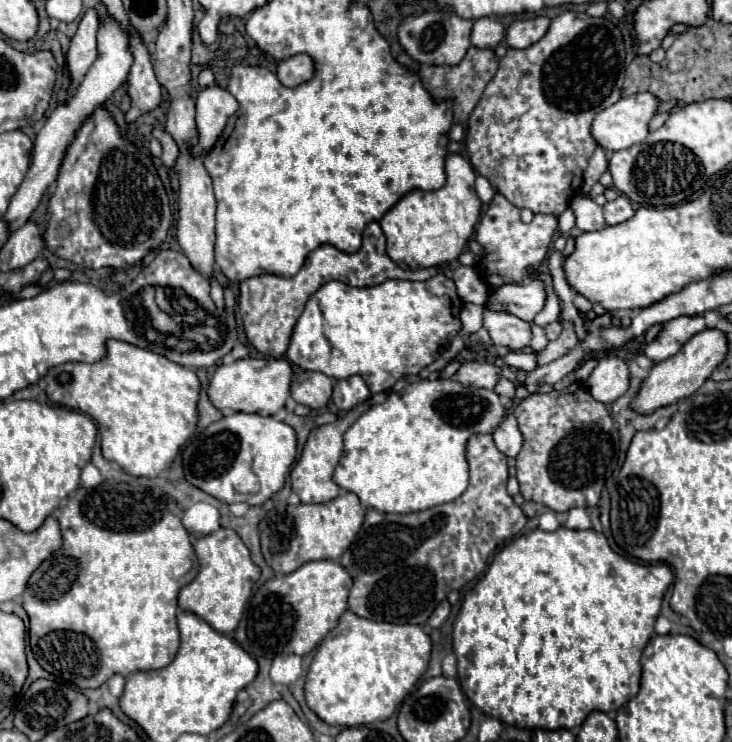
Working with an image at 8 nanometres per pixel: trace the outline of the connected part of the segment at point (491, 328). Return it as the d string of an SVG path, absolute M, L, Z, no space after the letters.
M484 310L484 324L494 346L508 346L510 350L530 346L530 324L512 314Z

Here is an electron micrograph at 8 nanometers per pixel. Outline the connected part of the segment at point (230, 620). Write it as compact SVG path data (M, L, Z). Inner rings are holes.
M220 528L214 534L198 538L194 544L194 552L200 568L196 578L180 590L178 606L182 610L198 614L220 634L232 634L242 618L244 606L252 594L254 584L260 578L260 568L252 562L250 552L240 540L240 536L230 528Z

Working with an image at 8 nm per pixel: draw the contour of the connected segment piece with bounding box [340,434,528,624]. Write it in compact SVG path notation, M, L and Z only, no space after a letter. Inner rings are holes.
M474 434L466 446L466 460L470 484L458 500L402 516L366 512L356 540L340 558L354 580L348 598L354 614L394 624L424 624L448 590L458 590L476 578L486 568L488 554L526 526L528 518L506 492L508 462L494 446L492 434ZM484 546L490 546L490 552L480 550Z

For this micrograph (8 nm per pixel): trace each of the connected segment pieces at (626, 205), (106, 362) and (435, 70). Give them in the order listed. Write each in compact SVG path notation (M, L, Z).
M620 194L616 200L604 204L604 218L606 218L606 224L608 224L608 226L626 222L626 220L630 220L632 216L634 216L634 206L632 206L632 202L630 202L626 196L622 196L622 194Z
M106 340L106 350L108 354L94 364L66 362L50 368L44 376L46 396L60 406L84 412L96 420L102 438L102 454L106 460L116 462L122 470L126 470L132 476L156 478L162 470L166 470L172 464L180 446L196 430L196 404L200 390L198 376L194 370L174 364L162 354L138 348L122 340Z
M472 46L460 64L456 64L456 66L426 66L426 64L422 64L420 76L422 76L426 90L434 96L434 100L444 100L444 98L454 100L454 122L466 124L470 112L480 102L482 92L484 92L486 84L494 78L496 70L498 70L498 58L496 58L494 50L480 50L480 48Z

